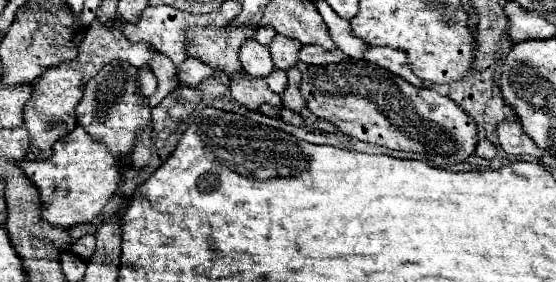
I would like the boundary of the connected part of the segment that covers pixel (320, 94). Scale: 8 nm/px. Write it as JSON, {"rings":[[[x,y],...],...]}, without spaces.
{"rings":[[[348,58],[346,62],[330,66],[310,66],[298,62],[296,68],[302,72],[300,92],[308,108],[348,136],[392,150],[440,158],[442,168],[464,162],[476,148],[478,128],[472,116],[456,106],[448,96],[440,96],[432,88],[414,88],[396,76],[388,78],[388,72],[374,68],[374,64],[366,60],[358,64]]]}

